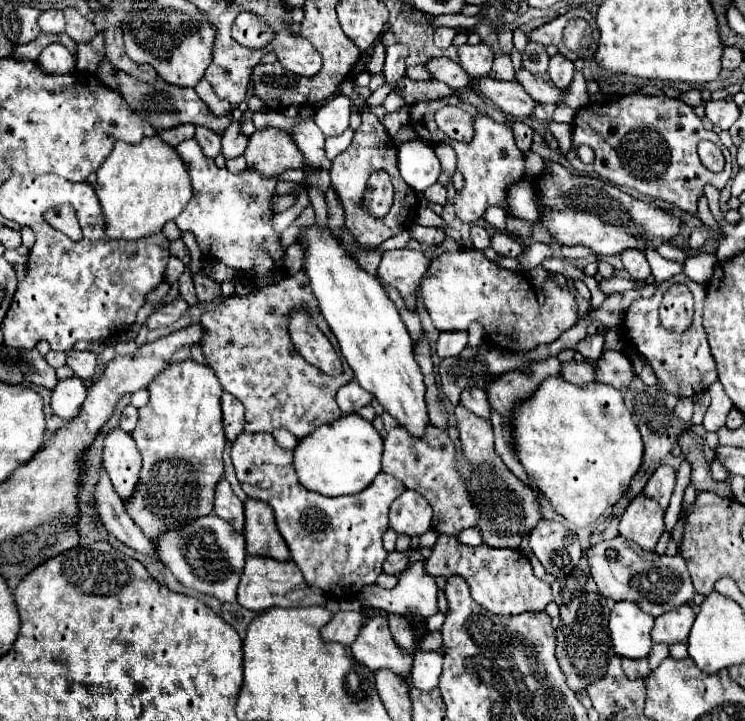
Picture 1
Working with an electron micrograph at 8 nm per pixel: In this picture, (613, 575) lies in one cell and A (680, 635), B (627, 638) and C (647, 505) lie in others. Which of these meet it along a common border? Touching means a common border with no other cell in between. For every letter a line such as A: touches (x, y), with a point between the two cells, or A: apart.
A: touches (679, 606)
B: touches (634, 602)
C: touches (635, 543)

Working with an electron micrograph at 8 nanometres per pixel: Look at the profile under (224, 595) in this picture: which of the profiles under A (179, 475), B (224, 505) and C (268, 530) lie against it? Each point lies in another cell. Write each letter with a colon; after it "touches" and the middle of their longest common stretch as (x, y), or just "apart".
A: touches (182, 524)
B: touches (228, 522)
C: touches (245, 543)

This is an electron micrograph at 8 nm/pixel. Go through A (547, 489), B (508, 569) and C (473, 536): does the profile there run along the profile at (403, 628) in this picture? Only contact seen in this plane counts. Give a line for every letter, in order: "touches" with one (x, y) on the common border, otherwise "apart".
A: apart
B: apart
C: apart

